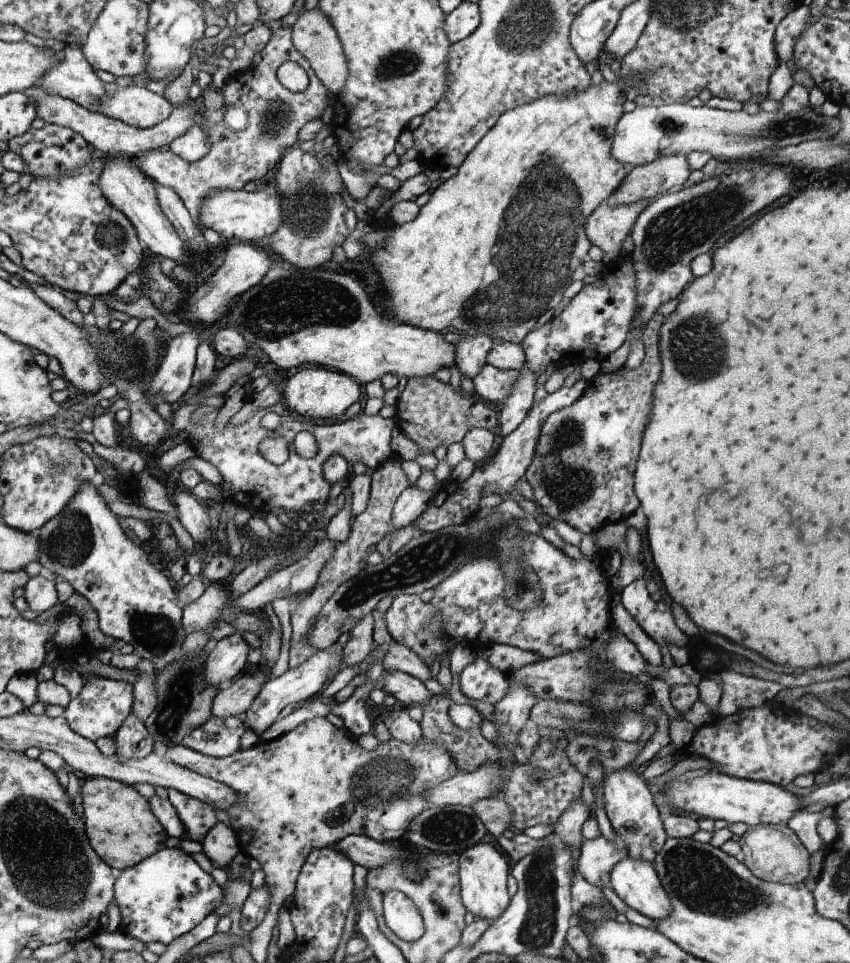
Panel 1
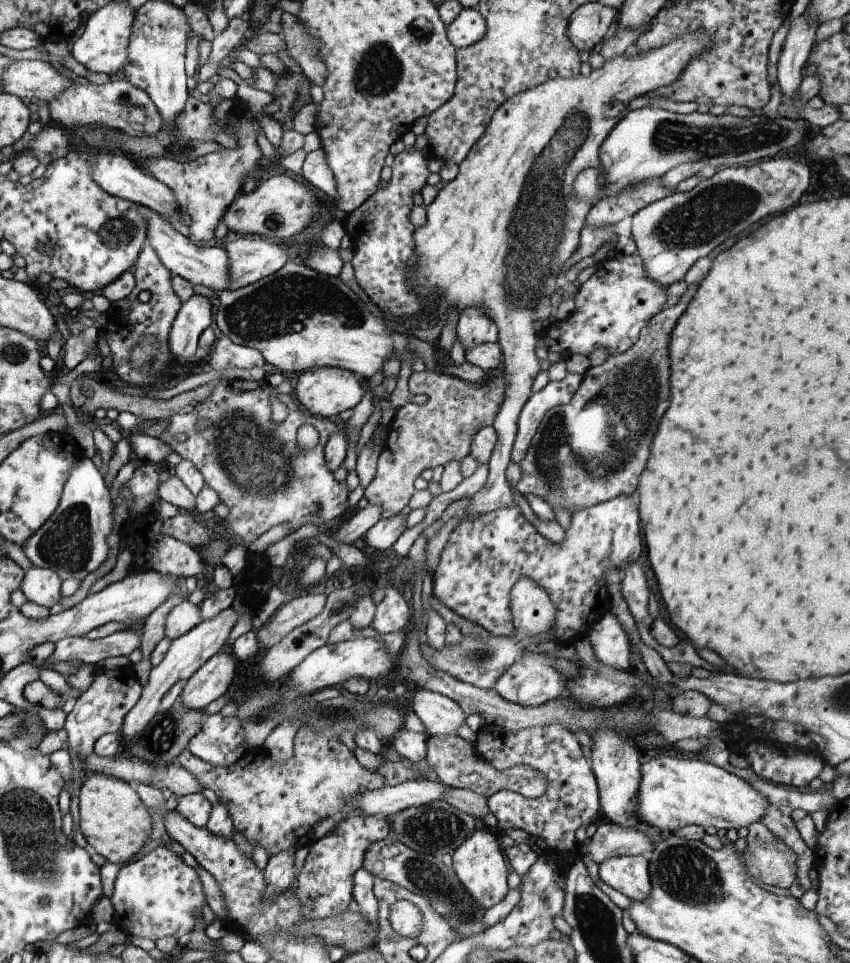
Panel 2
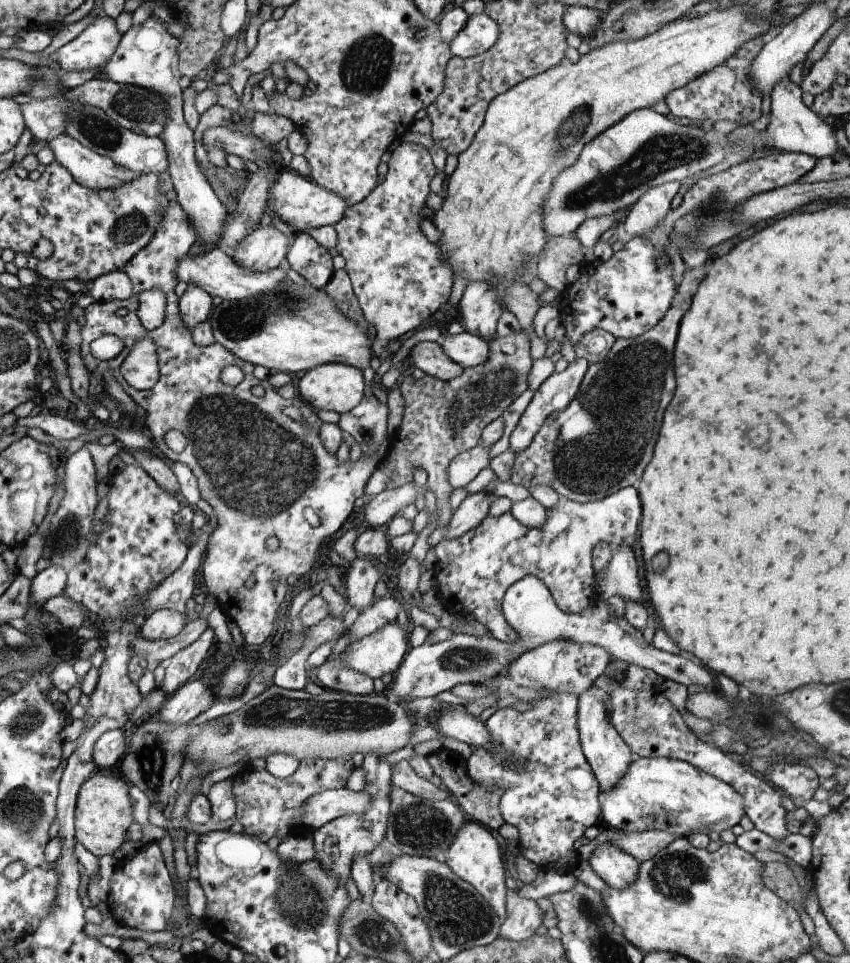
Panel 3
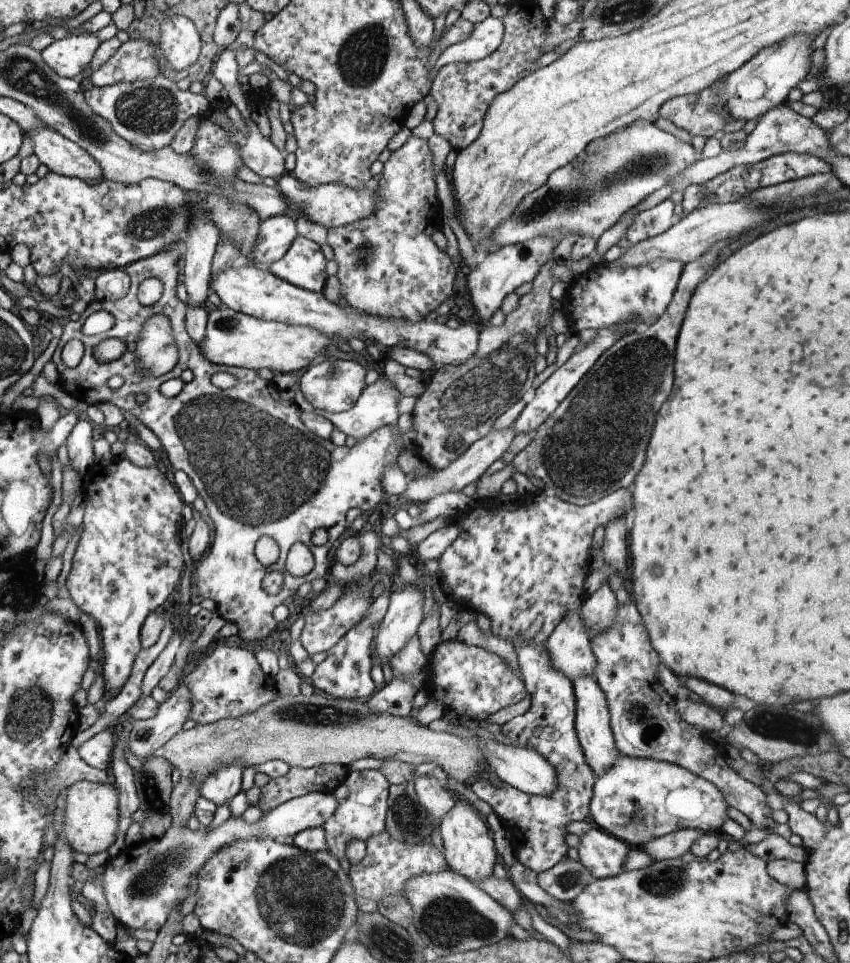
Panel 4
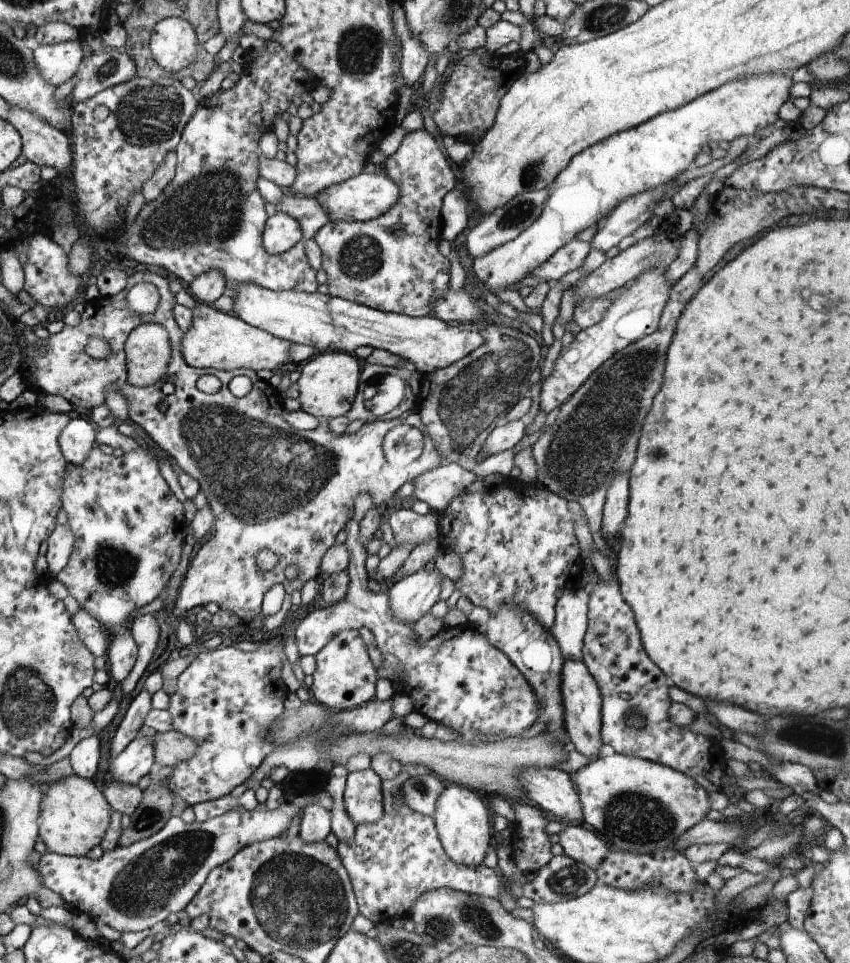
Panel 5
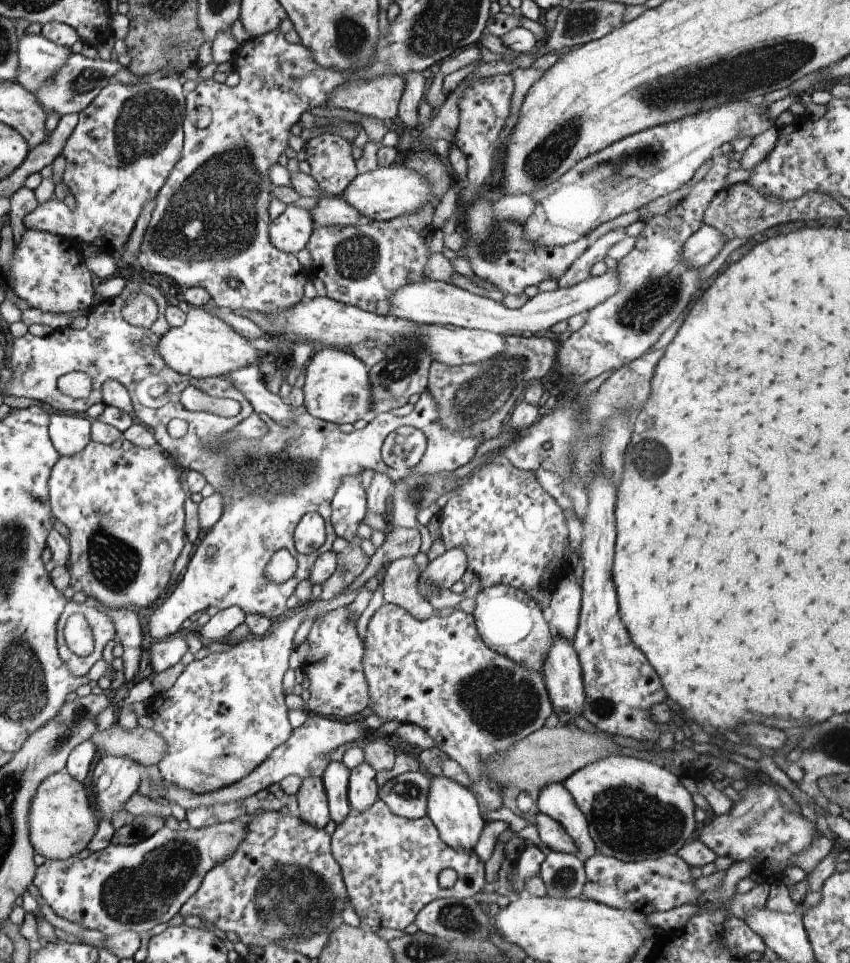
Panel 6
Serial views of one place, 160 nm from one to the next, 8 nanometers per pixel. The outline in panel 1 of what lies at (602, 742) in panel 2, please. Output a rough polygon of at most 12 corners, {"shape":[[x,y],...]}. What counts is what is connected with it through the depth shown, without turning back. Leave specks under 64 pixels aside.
{"shape":[[641,770],[604,782],[628,856],[653,864],[668,836]]}

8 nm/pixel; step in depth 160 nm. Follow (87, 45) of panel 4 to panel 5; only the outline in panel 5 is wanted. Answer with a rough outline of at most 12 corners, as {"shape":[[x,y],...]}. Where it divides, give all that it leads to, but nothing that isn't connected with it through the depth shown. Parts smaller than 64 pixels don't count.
{"shape":[[82,39],[39,45],[33,57],[53,85],[71,79],[86,57]]}

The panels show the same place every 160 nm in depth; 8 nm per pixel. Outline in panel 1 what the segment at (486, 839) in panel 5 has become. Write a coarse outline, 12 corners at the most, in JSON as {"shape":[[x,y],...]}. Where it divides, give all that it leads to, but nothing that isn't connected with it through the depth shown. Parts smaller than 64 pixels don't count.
{"shape":[[490,843],[460,855],[461,897],[494,922],[510,906],[508,862]]}

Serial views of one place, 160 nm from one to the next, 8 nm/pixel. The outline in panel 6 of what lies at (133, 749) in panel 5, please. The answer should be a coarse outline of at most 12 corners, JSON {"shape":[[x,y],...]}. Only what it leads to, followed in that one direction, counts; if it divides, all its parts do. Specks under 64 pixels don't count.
{"shape":[[106,755],[92,772],[103,819],[140,790],[143,768]]}

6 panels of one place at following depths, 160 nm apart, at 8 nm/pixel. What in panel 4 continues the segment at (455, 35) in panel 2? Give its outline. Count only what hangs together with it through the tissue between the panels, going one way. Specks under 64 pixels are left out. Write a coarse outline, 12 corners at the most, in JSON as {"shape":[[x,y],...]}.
{"shape":[[490,15],[462,42],[440,54],[427,79],[448,63],[486,58],[500,46],[506,25]]}

